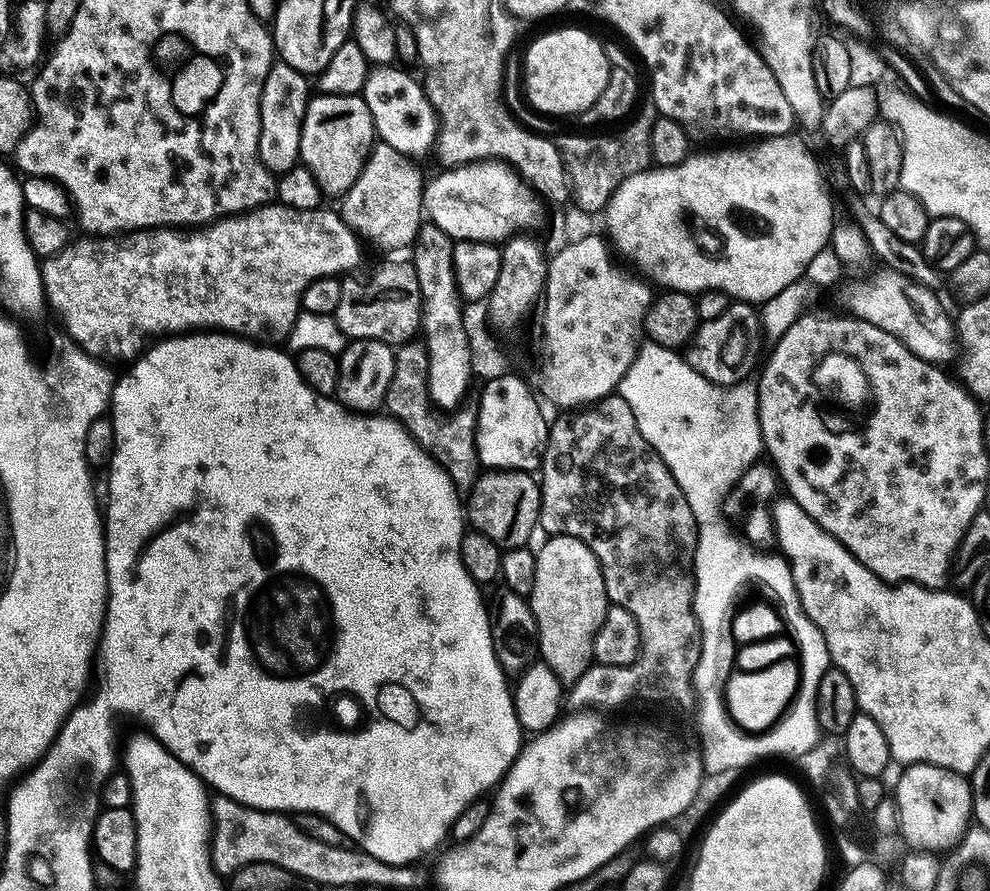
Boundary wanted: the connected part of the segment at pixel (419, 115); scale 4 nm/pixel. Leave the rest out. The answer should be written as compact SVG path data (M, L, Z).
M395 63L377 64L369 67L364 82L362 97L369 107L373 119L375 135L383 143L394 146L403 156L421 158L433 151L438 131L435 112L428 104L428 96L424 93L423 83L416 80Z

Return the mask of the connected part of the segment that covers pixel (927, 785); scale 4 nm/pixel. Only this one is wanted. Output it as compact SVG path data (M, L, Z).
M909 764L901 772L894 799L900 815L899 835L904 836L907 847L933 854L955 848L973 819L971 783L961 773L933 764Z

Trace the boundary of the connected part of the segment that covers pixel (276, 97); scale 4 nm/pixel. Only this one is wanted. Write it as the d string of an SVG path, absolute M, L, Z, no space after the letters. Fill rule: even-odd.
M283 62L273 63L266 74L260 95L260 137L256 154L259 163L273 174L283 174L297 167L303 118L310 99L310 80L305 73ZM309 88L309 92L308 92Z

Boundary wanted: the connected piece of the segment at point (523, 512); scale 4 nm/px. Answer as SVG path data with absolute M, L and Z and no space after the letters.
M488 470L477 475L471 492L466 496L466 520L475 531L486 534L486 538L500 545L501 549L525 547L532 531L535 533L540 523L540 485L537 477L528 470Z

